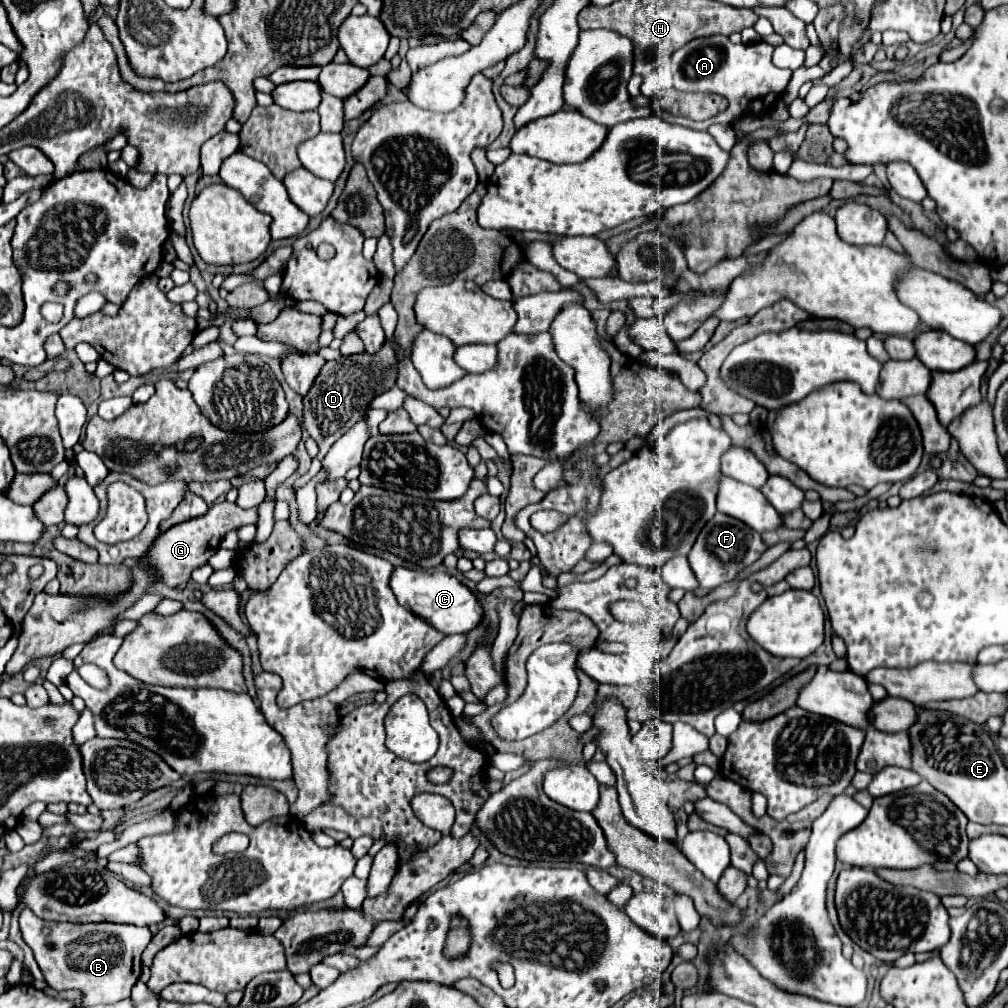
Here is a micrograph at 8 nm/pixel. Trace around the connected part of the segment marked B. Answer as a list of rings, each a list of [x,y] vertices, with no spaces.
[[[28,909],[20,911],[20,931],[24,941],[34,951],[34,957],[46,977],[46,983],[56,989],[80,989],[84,993],[84,1005],[98,1005],[98,1003],[116,1003],[130,997],[132,985],[140,977],[140,955],[152,939],[148,927],[138,925],[120,925],[120,923],[50,923],[42,921],[40,917],[32,915]]]

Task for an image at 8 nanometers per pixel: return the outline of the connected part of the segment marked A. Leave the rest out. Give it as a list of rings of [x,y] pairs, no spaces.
[[[726,35],[702,37],[688,41],[672,55],[674,87],[682,91],[710,91],[728,99],[728,109],[710,119],[712,123],[730,123],[744,113],[766,113],[776,97],[786,89],[792,71],[780,69],[772,63],[774,47],[770,43],[732,43]]]

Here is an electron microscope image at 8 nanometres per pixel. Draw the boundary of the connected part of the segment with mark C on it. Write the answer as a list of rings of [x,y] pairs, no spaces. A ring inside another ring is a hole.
[[[396,567],[390,579],[390,587],[400,605],[410,607],[418,617],[426,619],[434,629],[444,635],[468,633],[484,621],[484,607],[474,591],[470,591],[464,583],[460,583],[450,573],[428,573],[428,571],[412,571],[404,567]]]

